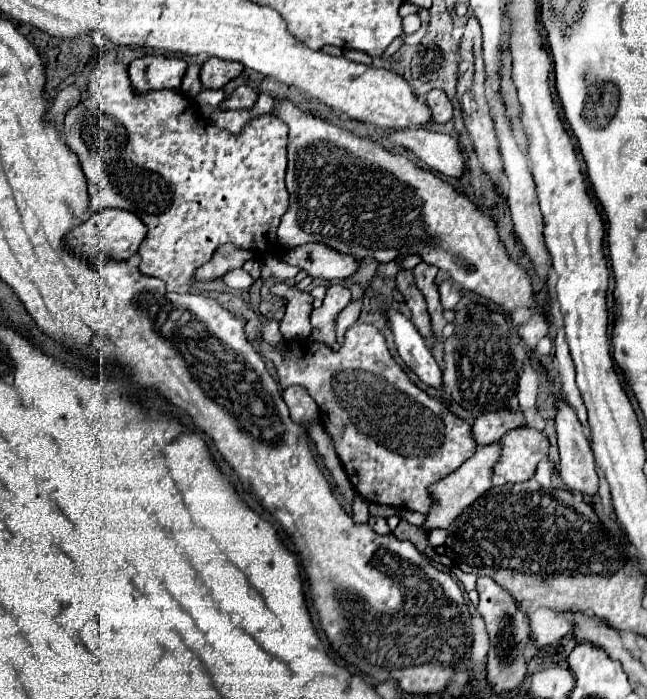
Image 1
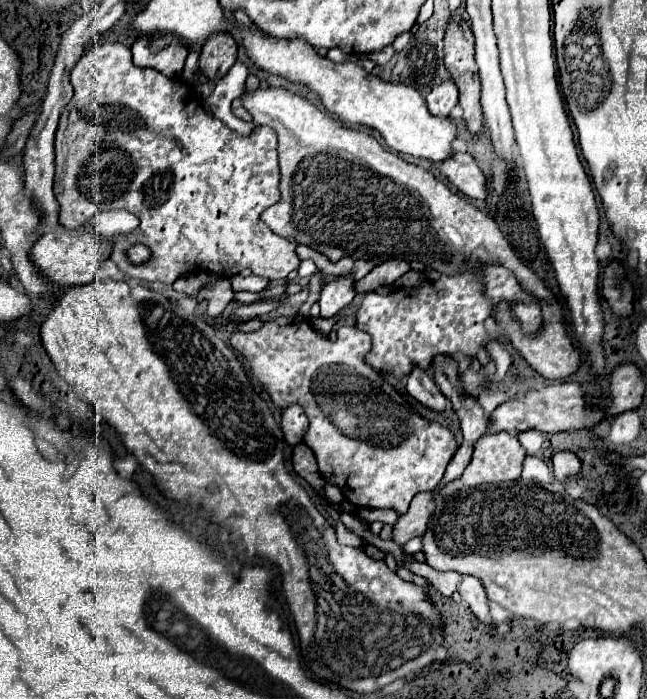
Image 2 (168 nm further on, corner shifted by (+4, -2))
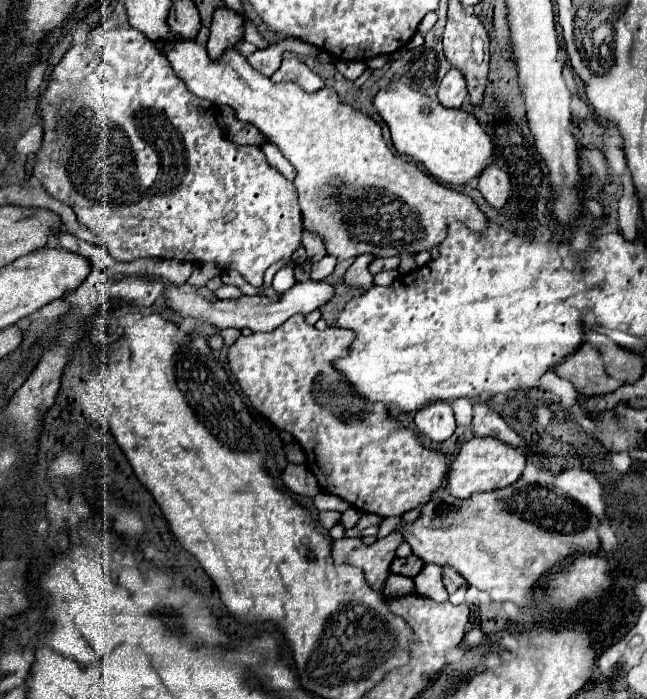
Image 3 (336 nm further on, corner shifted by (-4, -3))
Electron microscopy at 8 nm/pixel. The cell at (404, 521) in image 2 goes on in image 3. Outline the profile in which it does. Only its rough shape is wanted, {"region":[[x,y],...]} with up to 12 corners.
{"region":[[398,532],[366,546],[360,538],[334,540],[336,564],[364,570],[378,592],[402,544]]}

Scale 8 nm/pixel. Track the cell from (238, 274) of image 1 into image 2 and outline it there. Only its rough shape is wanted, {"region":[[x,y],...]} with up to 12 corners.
{"region":[[234,275],[234,291],[260,293],[268,287],[266,277]]}

